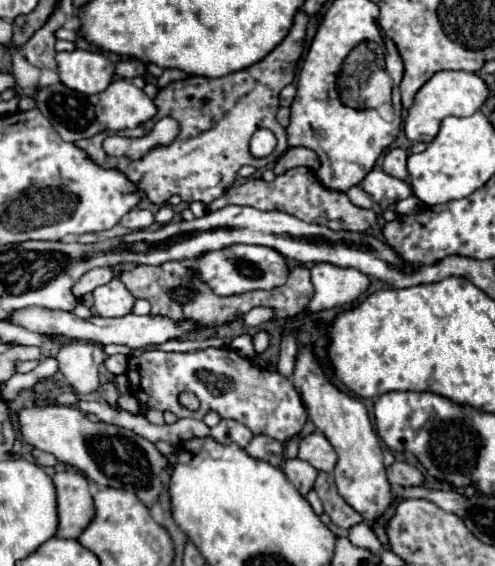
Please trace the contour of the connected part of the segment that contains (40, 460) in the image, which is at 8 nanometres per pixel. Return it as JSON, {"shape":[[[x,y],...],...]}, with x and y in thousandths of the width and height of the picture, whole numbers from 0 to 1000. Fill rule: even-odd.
{"shape":[[[67,795],[67,806],[71,806],[71,816],[75,816],[79,823],[87,823],[87,827],[107,827],[107,823],[119,820],[119,813],[115,813],[107,802],[87,799],[87,795]]]}

